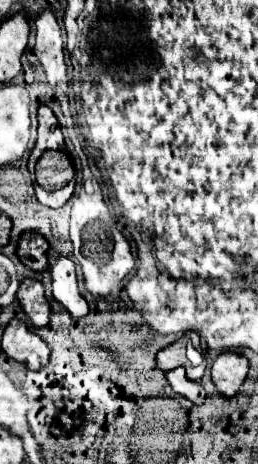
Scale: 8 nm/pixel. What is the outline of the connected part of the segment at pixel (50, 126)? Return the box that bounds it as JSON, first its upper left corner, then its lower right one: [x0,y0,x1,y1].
[28,106,64,172]

